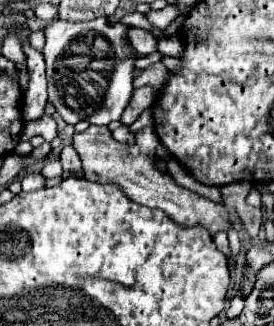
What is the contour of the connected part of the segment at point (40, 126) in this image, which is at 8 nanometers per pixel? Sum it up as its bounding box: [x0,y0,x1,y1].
[22,114,58,142]

